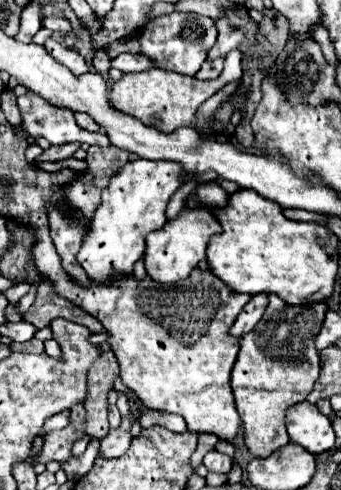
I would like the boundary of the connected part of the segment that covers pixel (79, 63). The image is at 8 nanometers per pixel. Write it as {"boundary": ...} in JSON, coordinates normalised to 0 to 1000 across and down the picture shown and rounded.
{"boundary":[[[138,78],[132,98],[144,102],[144,110],[150,110],[167,127],[179,127],[185,135],[196,135],[196,139],[214,147],[214,155],[238,155],[238,151],[261,147],[261,135],[255,135],[255,127],[243,122],[243,114],[238,114],[232,106],[220,106],[214,98],[191,98],[191,94],[185,94],[179,86],[167,86],[161,78]]]}

